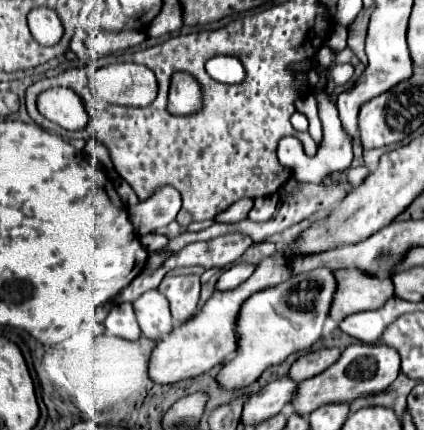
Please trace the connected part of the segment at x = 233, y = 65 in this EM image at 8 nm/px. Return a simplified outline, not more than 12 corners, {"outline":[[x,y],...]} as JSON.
{"outline":[[216,55],[206,71],[220,83],[242,83],[246,71],[238,57]]}

